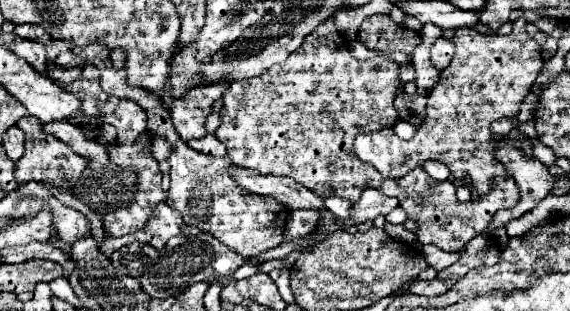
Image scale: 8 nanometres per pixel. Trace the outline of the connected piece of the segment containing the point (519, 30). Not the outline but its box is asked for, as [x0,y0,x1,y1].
[354,17,544,195]

